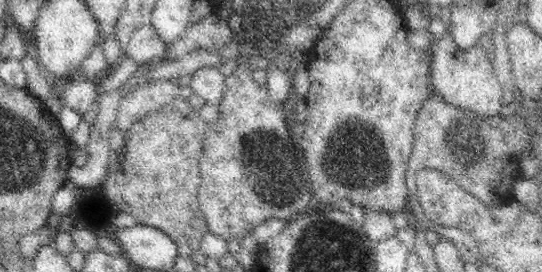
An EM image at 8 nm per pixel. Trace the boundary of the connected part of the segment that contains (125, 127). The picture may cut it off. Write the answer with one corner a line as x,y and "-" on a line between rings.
179,79
144,83
132,89
132,93
126,93
120,97
119,111
113,124
120,131
127,133
131,126
143,119
150,112
159,111
174,103
180,97

